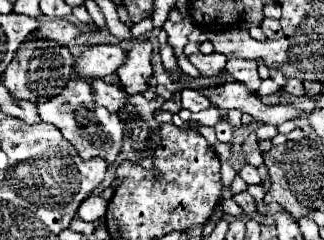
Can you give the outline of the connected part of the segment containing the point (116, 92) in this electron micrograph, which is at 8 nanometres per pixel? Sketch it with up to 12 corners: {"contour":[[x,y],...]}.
{"contour":[[93,80],[95,100],[109,112],[121,112],[127,92],[121,86]]}

